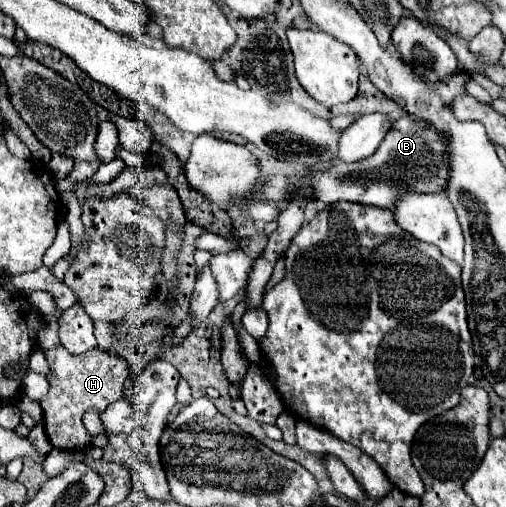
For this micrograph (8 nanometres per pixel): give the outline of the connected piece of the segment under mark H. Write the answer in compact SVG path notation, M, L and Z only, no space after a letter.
M59 346L45 352L45 356L53 370L53 376L49 378L49 394L41 400L47 436L51 436L51 444L59 450L81 450L91 440L91 434L81 422L83 412L103 412L111 402L119 400L123 396L123 382L129 374L129 366L123 358L111 356L99 348L75 356L69 354L63 346Z

